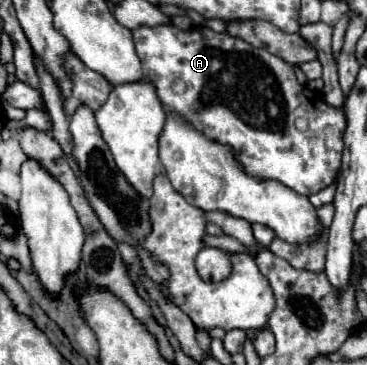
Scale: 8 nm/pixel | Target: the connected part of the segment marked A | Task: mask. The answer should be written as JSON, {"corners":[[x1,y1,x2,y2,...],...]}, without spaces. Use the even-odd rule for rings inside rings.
{"corners":[[173,24,139,26,133,30,133,40,143,64,143,76,155,86,165,110,179,112,207,138,231,146,247,174,277,180,303,196,311,196,337,180,341,170,345,110,329,106,323,99,313,101,313,94,297,82,291,64,273,56,265,48,255,48,241,38,201,26,191,30,181,30]]}

